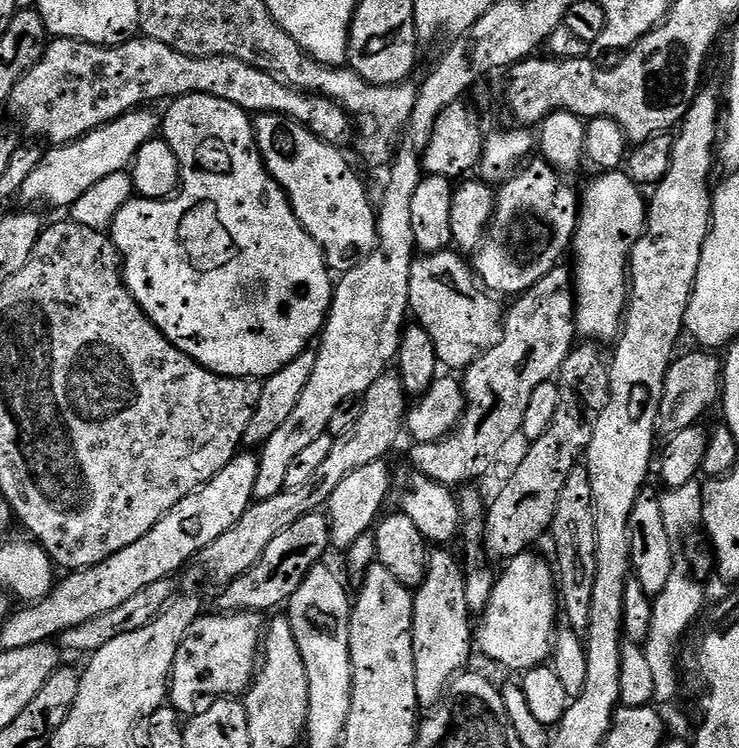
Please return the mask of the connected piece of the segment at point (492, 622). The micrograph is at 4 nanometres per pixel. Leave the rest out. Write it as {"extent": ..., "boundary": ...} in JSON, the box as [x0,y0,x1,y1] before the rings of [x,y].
{"extent":[474,551,558,674],"boundary":[[[526,551],[520,556],[513,556],[503,565],[499,573],[494,590],[490,594],[490,602],[474,628],[474,644],[484,656],[489,656],[496,664],[509,668],[512,672],[523,674],[532,668],[538,668],[549,663],[554,651],[554,629],[558,620],[558,584],[554,579],[554,568],[540,556],[532,556],[531,551]]]}

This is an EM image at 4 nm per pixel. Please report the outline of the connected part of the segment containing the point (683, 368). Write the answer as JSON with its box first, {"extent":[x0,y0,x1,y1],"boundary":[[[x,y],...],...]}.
{"extent":[656,350,722,438],"boundary":[[[695,350],[677,355],[668,368],[662,402],[656,419],[656,430],[661,437],[669,438],[680,430],[695,425],[699,416],[719,401],[722,396],[722,360],[708,350]]]}

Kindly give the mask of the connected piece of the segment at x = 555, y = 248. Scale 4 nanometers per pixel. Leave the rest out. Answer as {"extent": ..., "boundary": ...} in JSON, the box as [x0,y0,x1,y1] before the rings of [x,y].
{"extent":[470,163,574,298],"boundary":[[[529,163],[528,169],[525,167],[519,175],[509,179],[499,189],[501,192],[495,193],[496,207],[492,214],[492,221],[479,247],[475,249],[476,257],[471,257],[470,260],[479,283],[487,291],[499,294],[501,297],[515,298],[520,293],[527,292],[551,268],[557,267],[561,263],[560,255],[567,250],[568,239],[571,238],[572,232],[574,233],[571,223],[568,223],[569,225],[547,224],[544,221],[544,215],[551,210],[552,203],[556,200],[560,180],[556,177],[559,176],[557,169],[551,164],[539,163]]]}

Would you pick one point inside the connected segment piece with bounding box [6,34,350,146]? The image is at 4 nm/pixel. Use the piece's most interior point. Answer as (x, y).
(76, 86)

